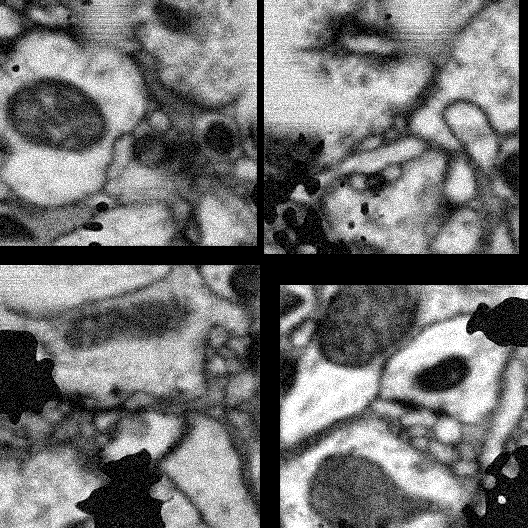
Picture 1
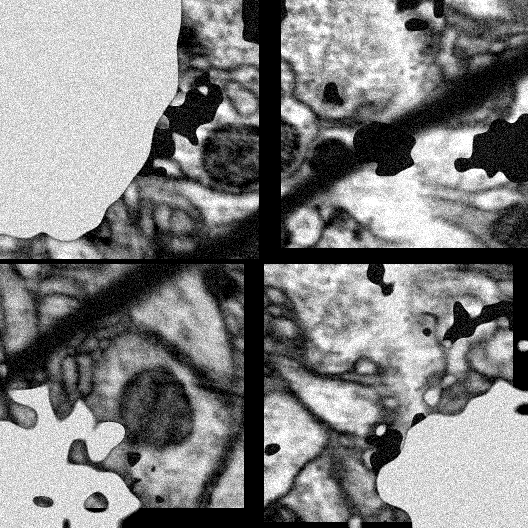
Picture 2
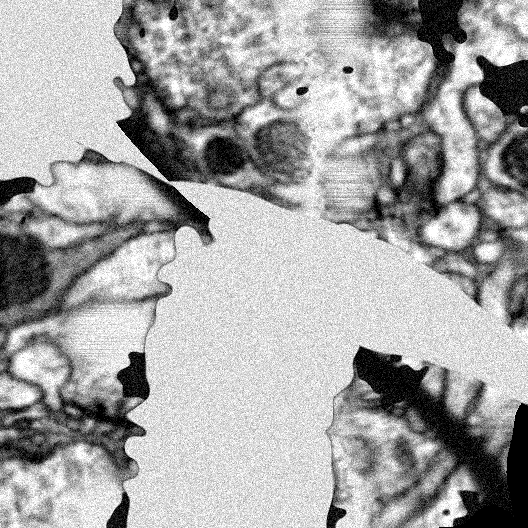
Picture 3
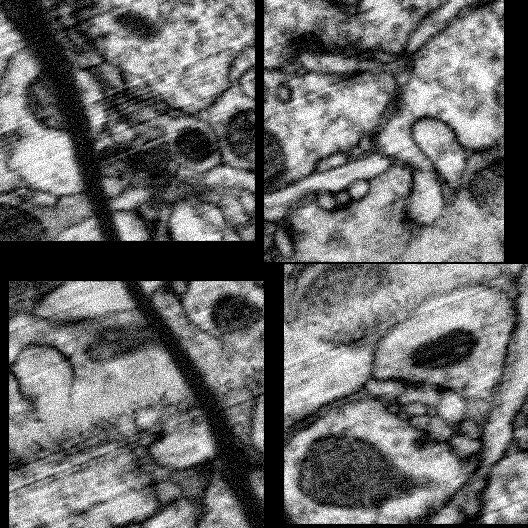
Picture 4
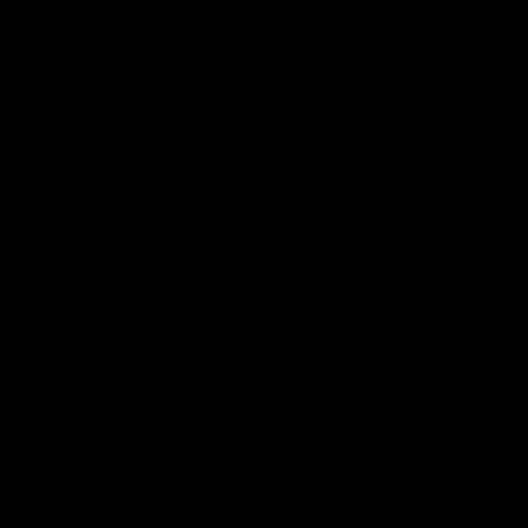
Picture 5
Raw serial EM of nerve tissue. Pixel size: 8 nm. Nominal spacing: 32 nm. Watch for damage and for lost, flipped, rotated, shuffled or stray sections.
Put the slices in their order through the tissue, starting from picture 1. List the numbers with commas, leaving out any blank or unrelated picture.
1, 4, 2, 3

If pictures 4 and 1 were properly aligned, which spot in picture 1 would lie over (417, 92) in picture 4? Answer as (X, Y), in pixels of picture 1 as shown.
(453, 74)

